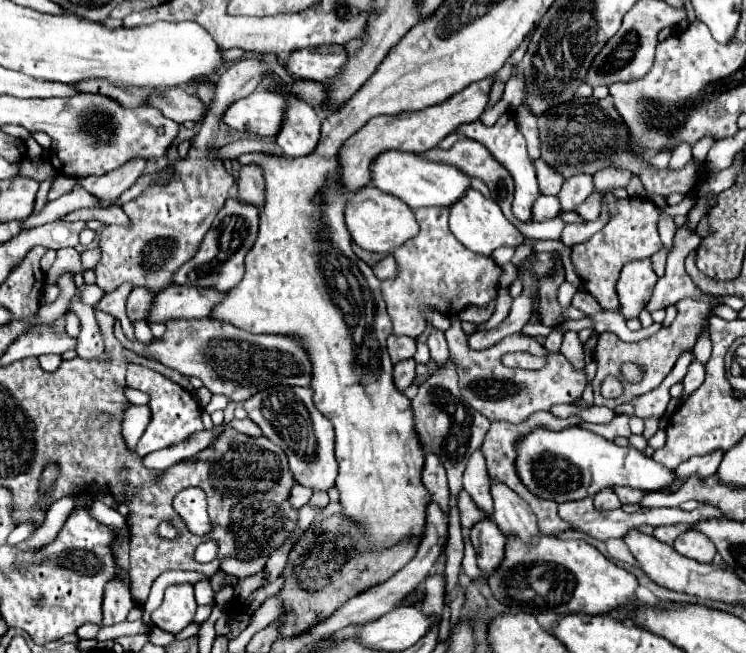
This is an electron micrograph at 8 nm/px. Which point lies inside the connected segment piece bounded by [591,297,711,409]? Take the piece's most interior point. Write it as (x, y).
(656, 356)

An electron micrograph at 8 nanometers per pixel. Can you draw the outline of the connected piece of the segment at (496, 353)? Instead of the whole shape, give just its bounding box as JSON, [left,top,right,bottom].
[445,315,587,425]

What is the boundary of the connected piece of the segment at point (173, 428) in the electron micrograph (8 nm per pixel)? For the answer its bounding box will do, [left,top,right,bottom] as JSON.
[127,363,205,457]

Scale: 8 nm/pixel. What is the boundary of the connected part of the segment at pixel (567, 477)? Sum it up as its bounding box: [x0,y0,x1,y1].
[515,427,675,503]

